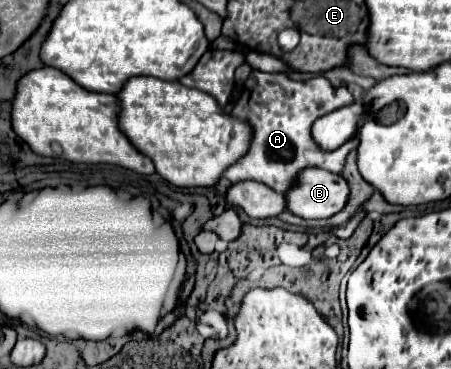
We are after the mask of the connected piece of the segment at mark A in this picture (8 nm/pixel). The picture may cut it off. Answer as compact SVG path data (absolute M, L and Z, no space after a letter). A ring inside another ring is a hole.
M253 70L245 80L245 90L247 100L239 102L231 110L231 116L245 120L251 126L253 136L245 156L241 156L237 164L231 164L223 172L229 182L257 180L267 184L275 192L285 192L293 184L295 176L307 166L319 166L337 174L341 172L345 156L357 146L357 140L343 144L343 148L335 152L319 152L317 144L311 140L311 124L317 118L355 102L345 86L335 88L323 76L313 76L309 80L299 82L289 78L285 72ZM307 152L317 152L317 160L307 160Z

